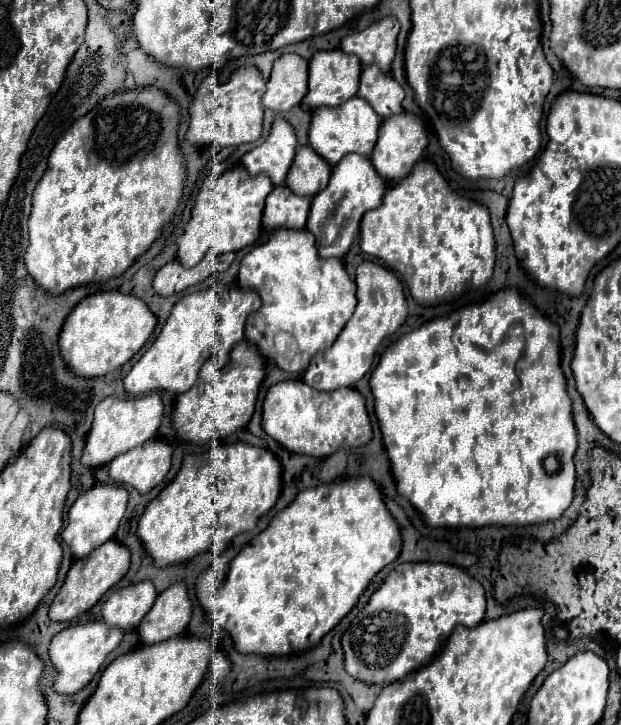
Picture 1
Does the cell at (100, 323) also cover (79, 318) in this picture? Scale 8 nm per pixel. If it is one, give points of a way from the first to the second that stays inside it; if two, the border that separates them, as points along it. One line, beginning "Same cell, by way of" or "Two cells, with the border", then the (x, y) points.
Same cell, by way of (81, 312)

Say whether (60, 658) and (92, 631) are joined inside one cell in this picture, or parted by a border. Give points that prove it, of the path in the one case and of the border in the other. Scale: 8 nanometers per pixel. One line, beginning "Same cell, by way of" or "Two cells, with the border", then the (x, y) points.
Same cell, by way of (82, 636)

